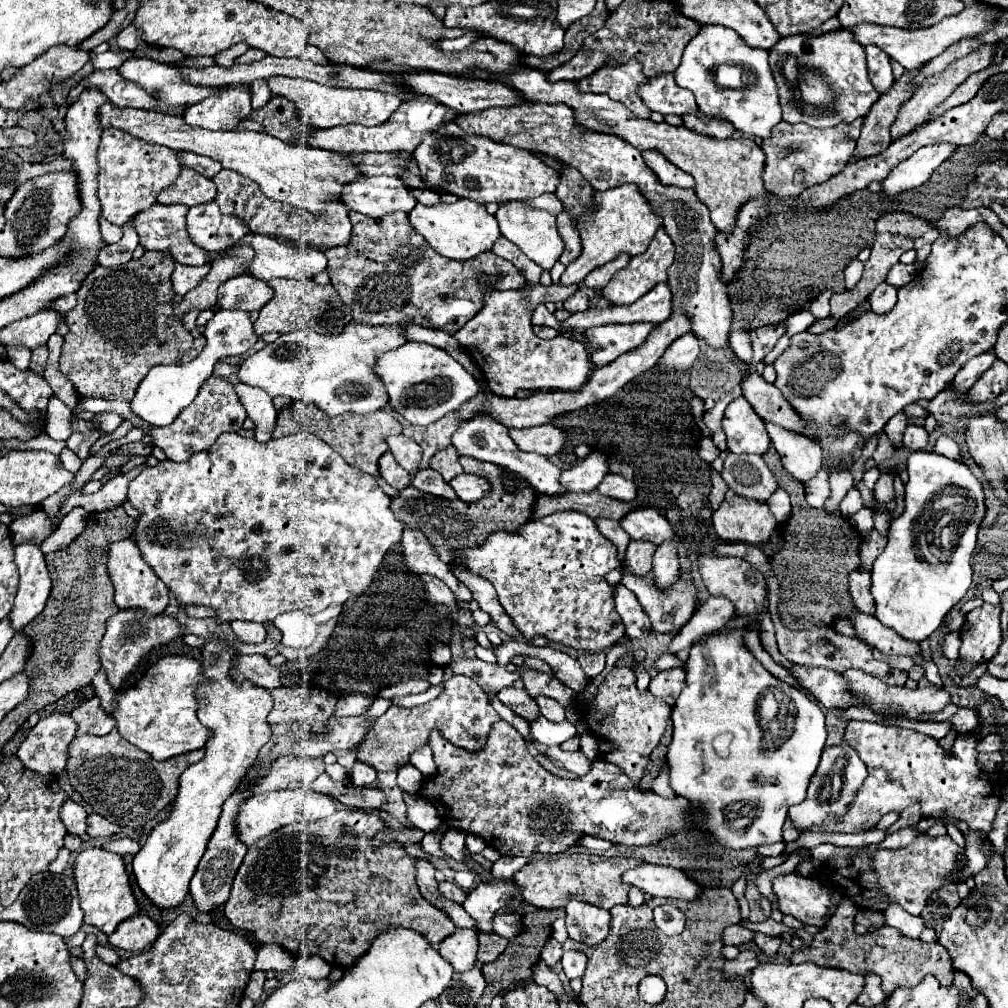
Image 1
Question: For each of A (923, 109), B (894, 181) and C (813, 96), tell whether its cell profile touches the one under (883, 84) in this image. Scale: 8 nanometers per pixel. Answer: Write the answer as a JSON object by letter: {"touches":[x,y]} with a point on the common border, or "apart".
{"A":"apart","B":"apart","C":{"touches":[867,73]}}

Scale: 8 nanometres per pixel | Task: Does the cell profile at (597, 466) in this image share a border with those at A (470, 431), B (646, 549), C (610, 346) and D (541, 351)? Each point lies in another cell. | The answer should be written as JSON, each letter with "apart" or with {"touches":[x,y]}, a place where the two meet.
{"A":{"touches":[560,482]},"B":"apart","C":"apart","D":"apart"}

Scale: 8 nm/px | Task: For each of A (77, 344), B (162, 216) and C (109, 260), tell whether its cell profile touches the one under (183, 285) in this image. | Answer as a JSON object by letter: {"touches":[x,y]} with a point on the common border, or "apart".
{"A":{"touches":[170,279]},"B":{"touches":[192,265]},"C":"apart"}

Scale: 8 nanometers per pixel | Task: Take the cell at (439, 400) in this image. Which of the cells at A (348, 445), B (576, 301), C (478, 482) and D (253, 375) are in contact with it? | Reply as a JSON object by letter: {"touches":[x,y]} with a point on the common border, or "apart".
{"A":{"touches":[396,414]},"B":"apart","C":"apart","D":{"touches":[380,376]}}

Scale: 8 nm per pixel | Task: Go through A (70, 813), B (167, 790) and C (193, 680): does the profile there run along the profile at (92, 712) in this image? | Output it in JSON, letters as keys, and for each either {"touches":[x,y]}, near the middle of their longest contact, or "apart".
{"A":"apart","B":{"touches":[96,735]},"C":{"touches":[114,719]}}

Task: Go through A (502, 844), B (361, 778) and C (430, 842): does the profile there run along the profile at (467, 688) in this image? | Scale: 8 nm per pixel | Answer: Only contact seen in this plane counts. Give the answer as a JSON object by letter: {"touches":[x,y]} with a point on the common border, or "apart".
{"A":{"touches":[462,747]},"B":{"touches":[368,765]},"C":"apart"}

